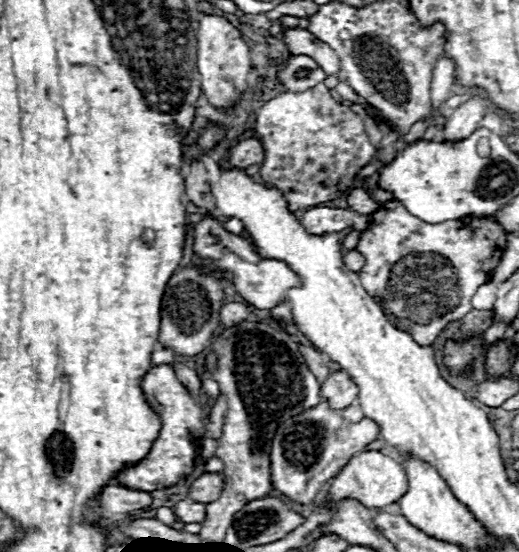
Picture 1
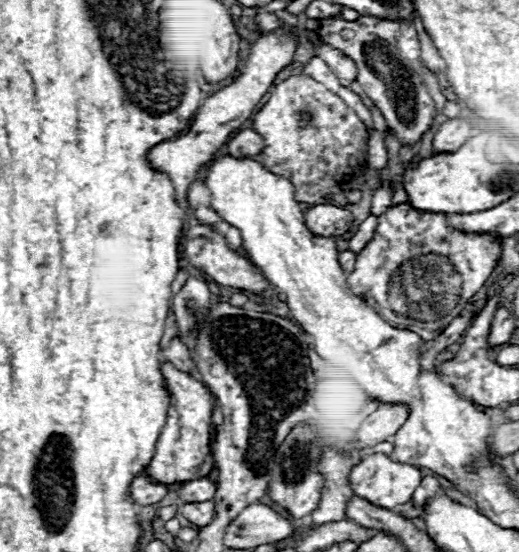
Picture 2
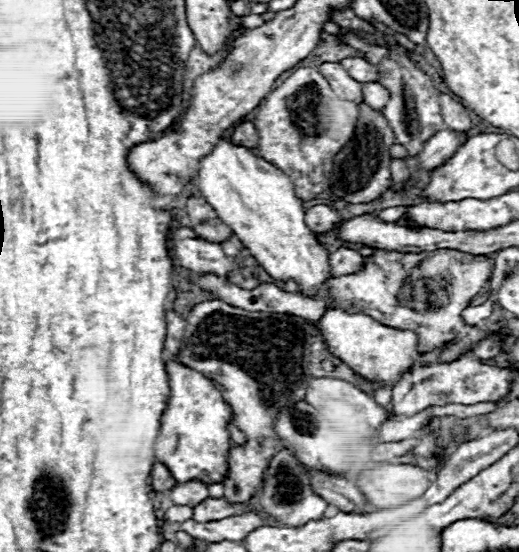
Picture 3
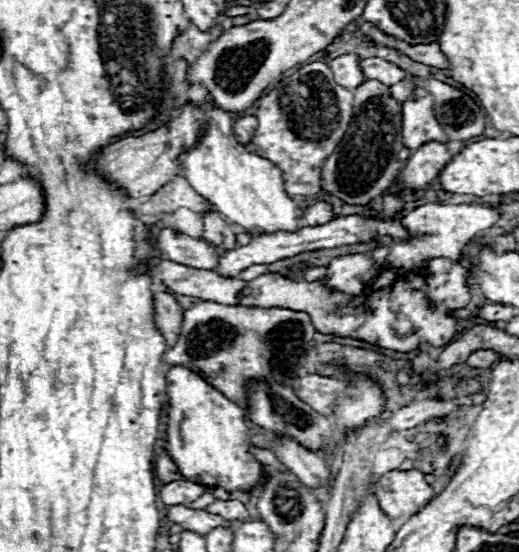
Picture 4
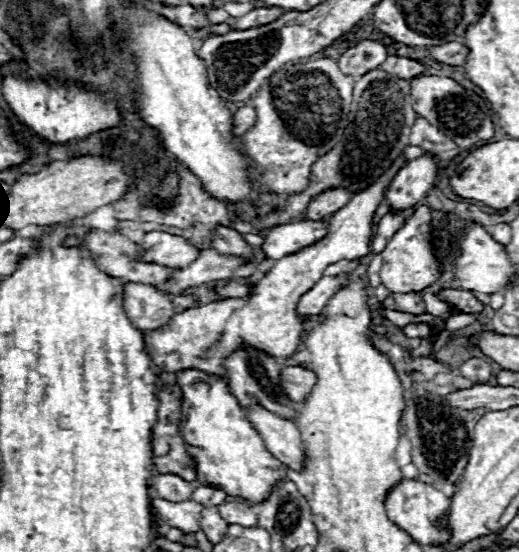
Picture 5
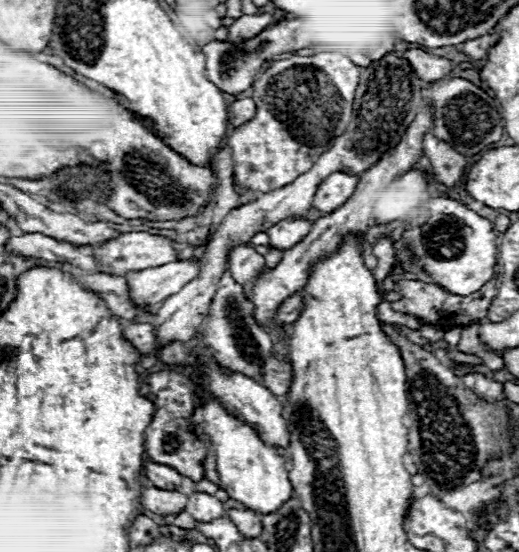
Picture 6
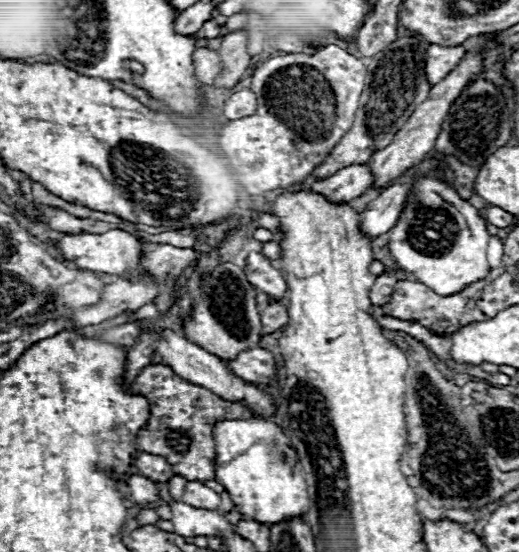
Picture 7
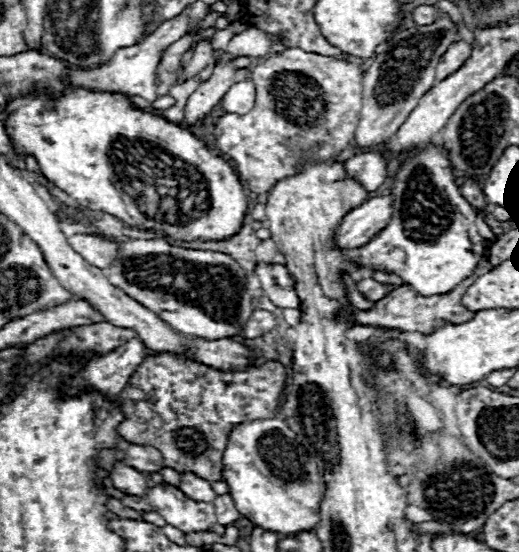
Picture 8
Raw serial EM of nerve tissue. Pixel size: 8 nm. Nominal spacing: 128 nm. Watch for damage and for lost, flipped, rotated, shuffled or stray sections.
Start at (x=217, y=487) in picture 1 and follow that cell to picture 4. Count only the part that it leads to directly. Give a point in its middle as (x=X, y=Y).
(x=184, y=492)

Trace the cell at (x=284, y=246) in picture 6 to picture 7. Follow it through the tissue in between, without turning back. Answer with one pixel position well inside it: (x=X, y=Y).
(x=272, y=223)

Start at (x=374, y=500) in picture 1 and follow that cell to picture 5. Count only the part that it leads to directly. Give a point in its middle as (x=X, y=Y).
(x=414, y=506)

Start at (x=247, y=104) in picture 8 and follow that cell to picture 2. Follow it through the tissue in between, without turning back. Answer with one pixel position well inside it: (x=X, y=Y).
(x=248, y=144)

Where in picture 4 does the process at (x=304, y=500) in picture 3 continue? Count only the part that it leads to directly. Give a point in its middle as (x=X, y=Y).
(x=293, y=511)

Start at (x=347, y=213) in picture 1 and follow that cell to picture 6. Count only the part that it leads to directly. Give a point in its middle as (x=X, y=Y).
(x=337, y=189)

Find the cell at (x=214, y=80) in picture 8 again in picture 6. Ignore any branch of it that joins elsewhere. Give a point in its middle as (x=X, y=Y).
(x=249, y=25)

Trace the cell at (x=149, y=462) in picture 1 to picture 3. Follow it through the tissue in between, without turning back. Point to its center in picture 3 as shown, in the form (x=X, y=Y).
(x=193, y=442)

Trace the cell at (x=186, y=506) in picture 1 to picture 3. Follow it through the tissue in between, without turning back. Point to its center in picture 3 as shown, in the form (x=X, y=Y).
(x=214, y=509)

